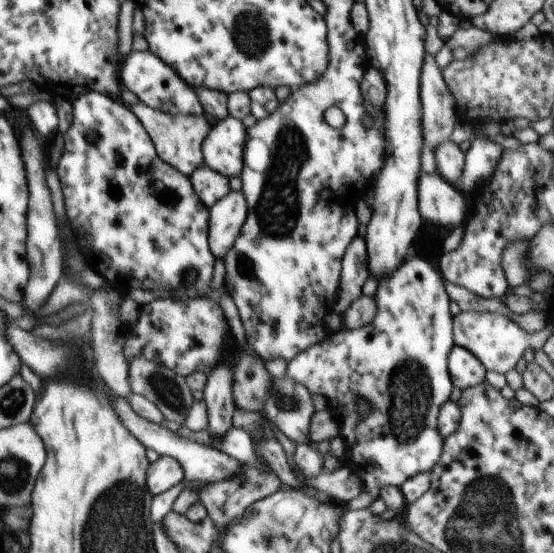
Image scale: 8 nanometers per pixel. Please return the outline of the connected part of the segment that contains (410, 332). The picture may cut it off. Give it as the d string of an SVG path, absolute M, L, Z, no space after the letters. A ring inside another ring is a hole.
M411 254L395 272L391 273L391 276L384 276L383 280L379 281L378 289L376 289L376 293L372 297L375 302L375 316L370 323L359 329L344 329L331 332L321 343L319 342L318 344L312 345L304 352L298 353L288 362L287 375L293 378L296 383L301 384L310 394L319 393L327 398L329 411L340 428L339 436L347 447L347 461L354 468L355 473L361 478L363 482L363 492L367 492L377 499L379 497L379 490L384 486L393 486L399 489L404 484L404 481L407 481L410 477L416 476L421 472L431 472L442 456L443 438L440 436L436 425L439 412L449 401L452 390L454 389L447 369L447 360L455 342L453 341L453 316L449 311L451 300L447 295L443 276L440 271L432 267L429 256L420 257ZM354 395L364 397L373 407L370 415L365 419L359 419L356 414L355 397L354 399L352 398Z

